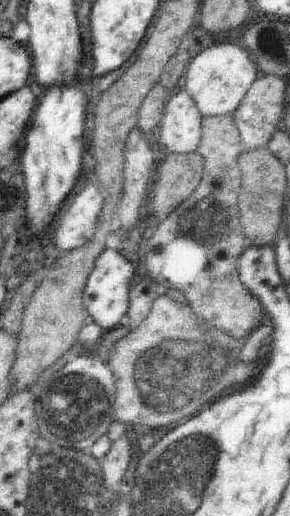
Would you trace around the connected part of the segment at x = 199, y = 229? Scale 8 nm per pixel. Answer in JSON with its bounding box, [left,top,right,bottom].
[142,113,267,339]

